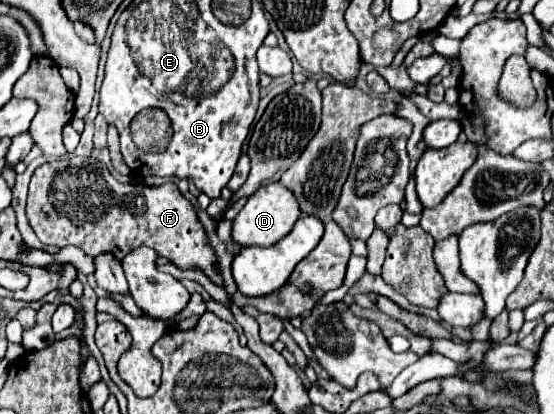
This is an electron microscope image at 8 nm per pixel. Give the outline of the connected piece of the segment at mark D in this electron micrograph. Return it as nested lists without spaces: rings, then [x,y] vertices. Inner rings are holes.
[[[281,182],[265,184],[247,200],[243,210],[233,220],[233,240],[241,246],[273,246],[291,232],[299,216],[299,202],[287,186]]]

